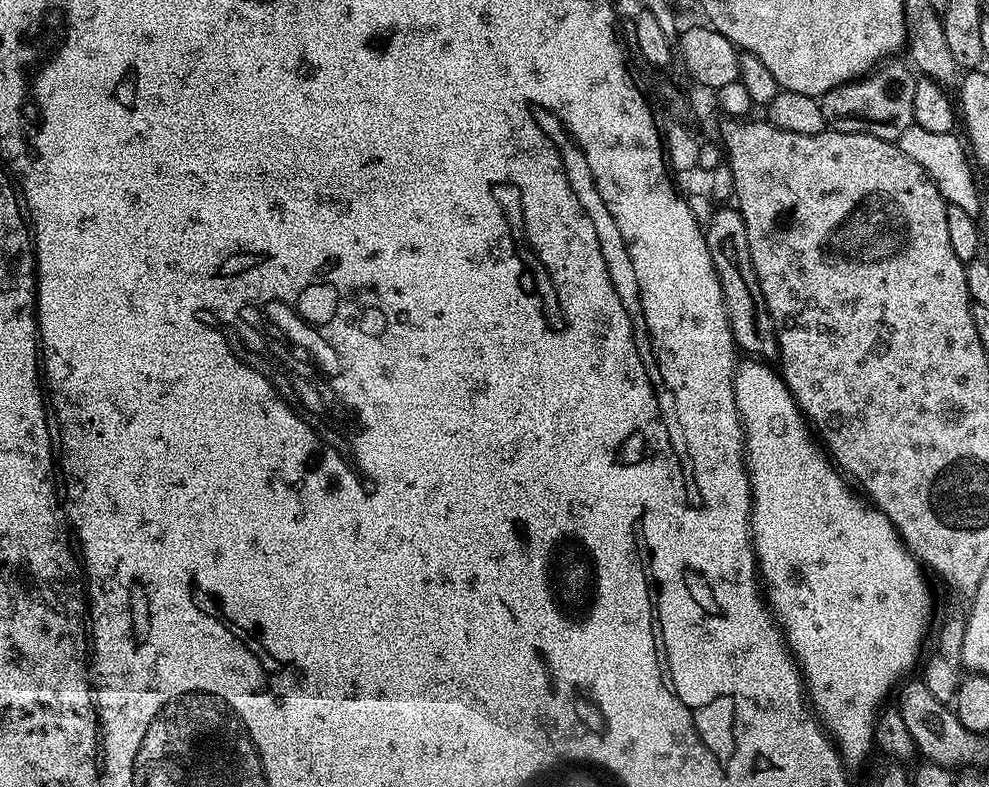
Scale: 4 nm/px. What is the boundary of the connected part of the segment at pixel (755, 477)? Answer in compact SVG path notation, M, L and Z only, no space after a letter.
M748 358L745 361L745 364L743 361L737 367L734 373L734 383L736 385L736 408L740 412L740 422L744 425L744 451L748 481L752 487L752 549L756 552L758 576L762 581L763 591L766 593L766 603L784 634L784 643L788 645L792 659L800 669L811 707L821 725L826 729L832 743L836 745L841 757L849 765L860 764L867 758L868 751L874 748L873 736L876 720L882 711L882 705L885 703L883 700L887 698L888 691L892 687L895 689L909 675L907 672L916 663L916 667L921 663L920 651L924 648L924 639L928 636L928 623L932 620L932 592L928 589L927 578L924 577L925 569L905 547L896 527L878 509L873 508L863 495L855 496L852 493L853 485L832 463L823 447L814 442L810 425L801 414L800 407L796 405L795 398L790 394L784 377L771 363L755 358Z

